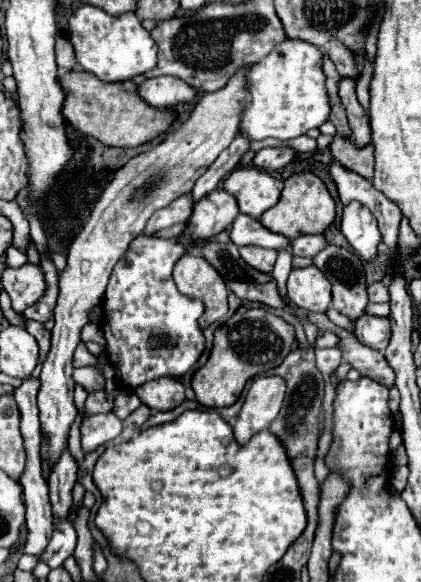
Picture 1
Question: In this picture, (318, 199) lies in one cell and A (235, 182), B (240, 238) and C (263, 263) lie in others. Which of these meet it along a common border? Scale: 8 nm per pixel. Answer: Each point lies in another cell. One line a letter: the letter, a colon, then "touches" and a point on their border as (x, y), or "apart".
A: touches (275, 203)
B: touches (273, 231)
C: apart

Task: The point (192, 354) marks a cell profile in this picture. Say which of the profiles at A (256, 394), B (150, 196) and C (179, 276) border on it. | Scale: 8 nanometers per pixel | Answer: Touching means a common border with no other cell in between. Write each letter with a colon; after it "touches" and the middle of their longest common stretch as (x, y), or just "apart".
A: apart
B: touches (116, 264)
C: touches (187, 295)

